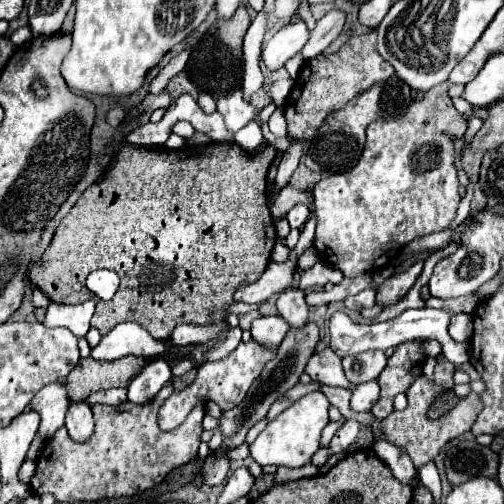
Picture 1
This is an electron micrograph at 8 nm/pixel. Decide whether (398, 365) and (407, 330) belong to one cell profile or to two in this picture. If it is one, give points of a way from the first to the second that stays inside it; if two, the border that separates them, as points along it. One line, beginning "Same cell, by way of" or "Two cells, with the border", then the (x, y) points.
Two cells, with the border (396, 348), (397, 346), (400, 346), (402, 343), (405, 342), (425, 342)

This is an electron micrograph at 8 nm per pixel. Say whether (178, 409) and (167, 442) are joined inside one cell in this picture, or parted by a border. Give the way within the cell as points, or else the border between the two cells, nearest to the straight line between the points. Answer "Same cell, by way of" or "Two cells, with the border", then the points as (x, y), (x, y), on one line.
Two cells, with the border (173, 392), (166, 399), (158, 415), (157, 424), (165, 432), (177, 429), (196, 405), (204, 404)

